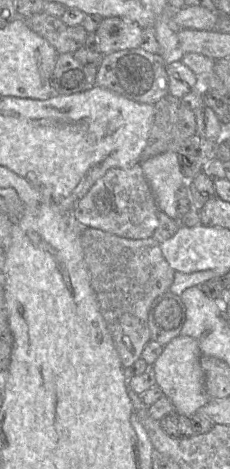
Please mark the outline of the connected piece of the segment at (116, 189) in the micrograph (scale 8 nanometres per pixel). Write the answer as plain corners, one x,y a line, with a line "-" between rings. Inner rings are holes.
138,163
127,169
108,170
77,202
72,217
84,228
95,228
128,239
145,239
152,237
158,227
158,211
149,183

